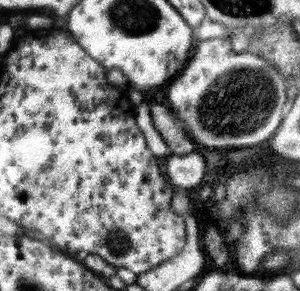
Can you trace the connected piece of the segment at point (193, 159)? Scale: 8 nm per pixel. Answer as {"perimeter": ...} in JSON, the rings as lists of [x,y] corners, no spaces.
{"perimeter":[[[196,151],[184,156],[172,155],[166,158],[167,180],[175,187],[198,188],[204,184],[206,161]]]}

